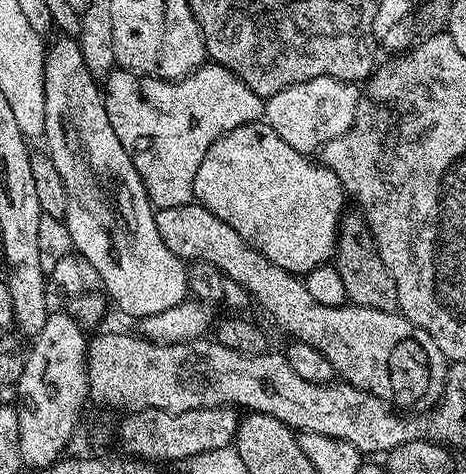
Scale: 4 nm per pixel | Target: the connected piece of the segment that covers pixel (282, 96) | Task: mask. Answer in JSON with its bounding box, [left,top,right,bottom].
[263,76,361,152]

